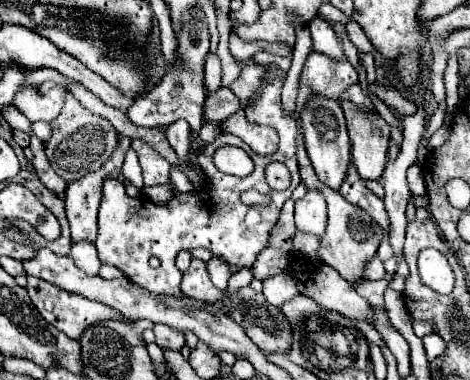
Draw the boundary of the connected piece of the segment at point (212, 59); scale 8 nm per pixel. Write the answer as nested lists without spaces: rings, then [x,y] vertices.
[[[208,54],[204,64],[204,84],[208,92],[216,92],[222,82],[222,66],[218,54]]]

